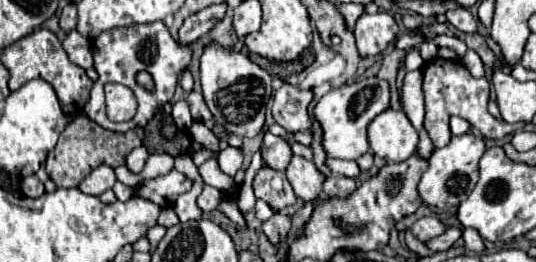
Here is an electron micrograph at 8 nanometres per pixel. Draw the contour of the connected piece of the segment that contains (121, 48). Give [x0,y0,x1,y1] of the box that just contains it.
[83,22,191,132]

